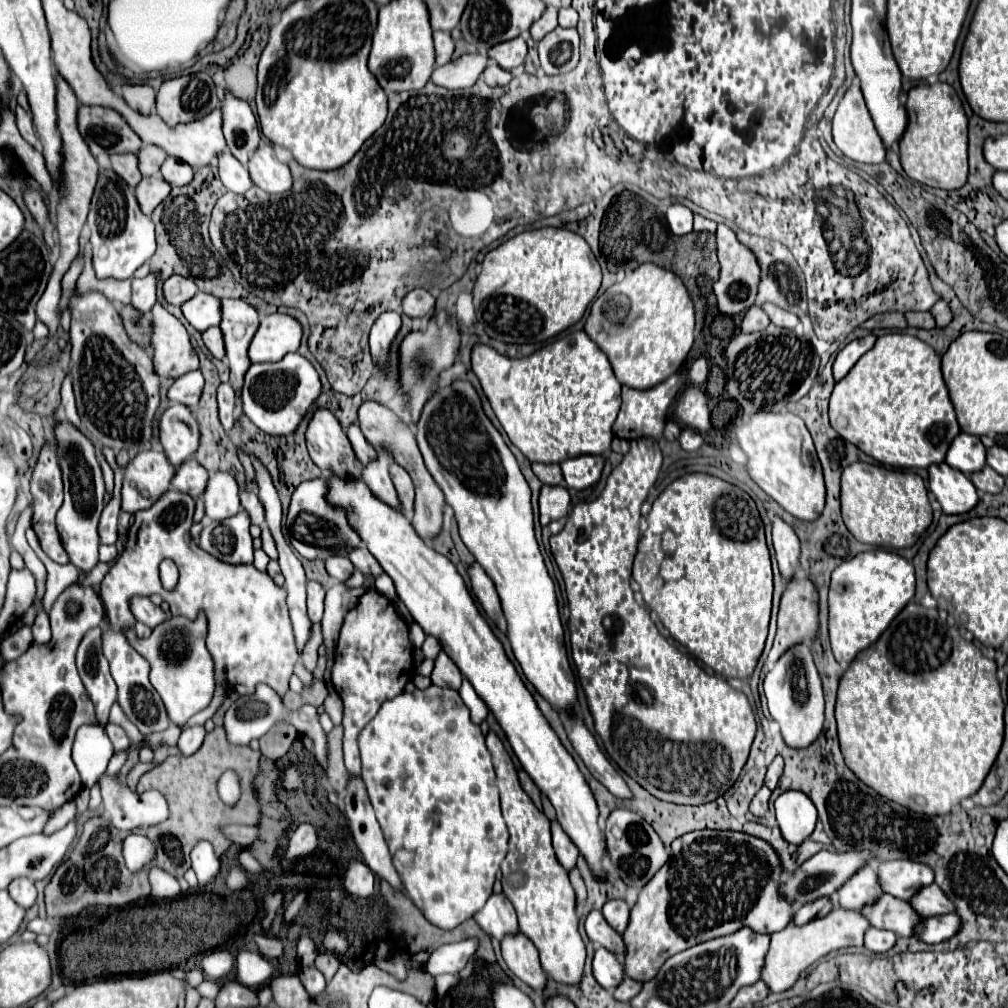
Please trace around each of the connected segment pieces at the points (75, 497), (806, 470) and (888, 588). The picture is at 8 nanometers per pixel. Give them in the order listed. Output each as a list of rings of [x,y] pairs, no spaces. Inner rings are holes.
[[[60,422],[56,426],[56,438],[58,438],[58,456],[64,476],[64,504],[56,516],[58,534],[70,562],[80,570],[92,570],[98,564],[98,546],[100,546],[98,520],[104,510],[102,470],[96,460],[92,442],[84,434],[80,434],[74,426],[70,426],[68,422]]]
[[[758,412],[750,418],[736,418],[734,432],[740,448],[748,456],[746,468],[750,478],[794,518],[816,520],[824,508],[826,488],[804,420],[790,412]]]
[[[888,550],[860,552],[834,570],[828,592],[828,630],[834,658],[842,668],[846,668],[860,650],[878,640],[892,618],[914,596],[914,588],[914,566],[900,554]]]

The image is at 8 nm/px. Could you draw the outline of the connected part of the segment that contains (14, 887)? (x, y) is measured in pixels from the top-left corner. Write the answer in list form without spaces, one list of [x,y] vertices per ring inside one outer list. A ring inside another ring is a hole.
[[[16,878],[10,886],[8,886],[8,892],[12,896],[12,900],[18,904],[18,906],[24,906],[24,908],[30,908],[36,904],[36,886],[32,880],[28,878]]]

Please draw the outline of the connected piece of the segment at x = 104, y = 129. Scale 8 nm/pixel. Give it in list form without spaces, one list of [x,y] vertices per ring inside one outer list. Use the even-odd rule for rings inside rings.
[[[80,106],[78,110],[78,130],[90,152],[94,156],[106,154],[124,154],[138,152],[142,140],[130,130],[130,126],[122,120],[122,116],[110,108],[90,108]]]

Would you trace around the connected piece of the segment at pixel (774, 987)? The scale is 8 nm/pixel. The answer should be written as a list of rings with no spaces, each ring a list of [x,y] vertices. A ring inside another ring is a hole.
[[[834,908],[828,916],[816,918],[802,926],[790,924],[784,930],[772,934],[770,950],[766,954],[766,966],[762,970],[762,980],[768,984],[772,992],[784,992],[792,988],[800,972],[806,970],[810,964],[814,964],[818,958],[834,950],[842,950],[850,946],[864,946],[864,934],[868,928],[870,924],[866,922],[866,918],[862,918],[860,912],[844,910],[844,908]]]

